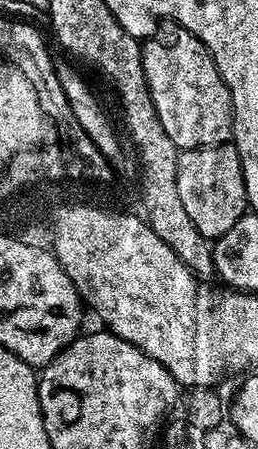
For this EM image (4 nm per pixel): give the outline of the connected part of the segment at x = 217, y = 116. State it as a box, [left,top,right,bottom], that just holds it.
[140,21,232,151]

